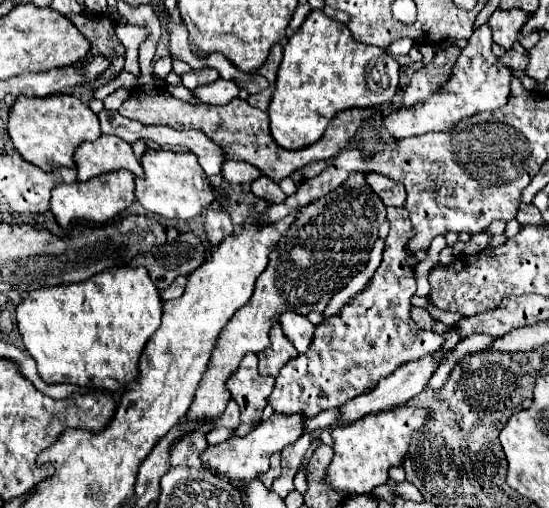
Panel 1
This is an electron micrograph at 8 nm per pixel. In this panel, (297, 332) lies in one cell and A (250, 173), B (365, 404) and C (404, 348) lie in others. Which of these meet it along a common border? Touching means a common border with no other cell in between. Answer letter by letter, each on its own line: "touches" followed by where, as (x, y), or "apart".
A: apart
B: apart
C: touches (311, 342)

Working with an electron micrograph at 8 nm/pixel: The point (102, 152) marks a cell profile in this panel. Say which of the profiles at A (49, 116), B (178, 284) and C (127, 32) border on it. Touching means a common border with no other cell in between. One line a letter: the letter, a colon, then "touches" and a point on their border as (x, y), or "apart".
A: touches (80, 144)
B: apart
C: apart

